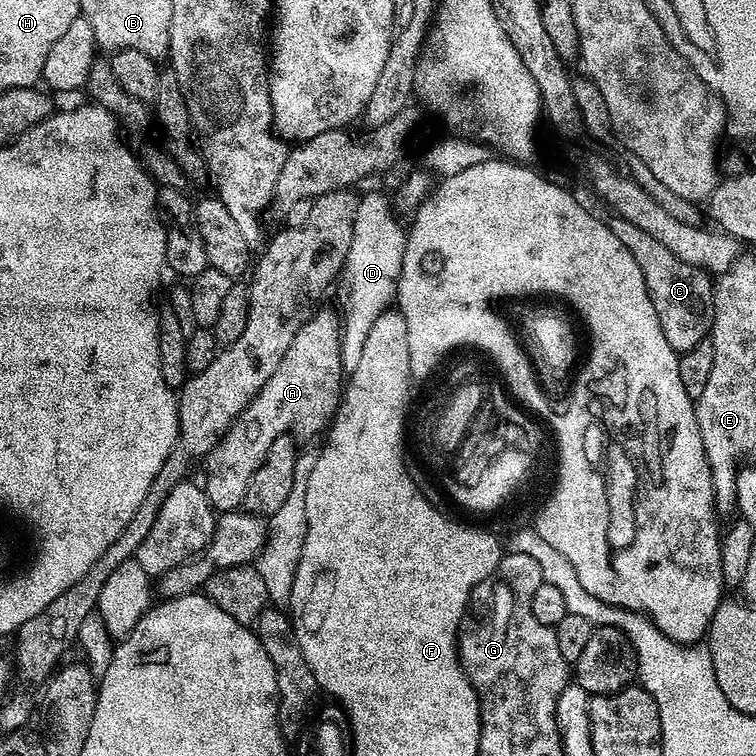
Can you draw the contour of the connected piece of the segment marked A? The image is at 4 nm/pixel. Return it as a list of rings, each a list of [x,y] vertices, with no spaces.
[[[318,308],[309,315],[304,325],[300,327],[294,342],[290,342],[290,348],[286,350],[278,370],[274,370],[274,374],[270,374],[266,386],[260,388],[260,393],[244,407],[244,412],[228,427],[228,433],[220,439],[218,444],[212,447],[212,451],[206,457],[208,477],[202,480],[202,487],[217,513],[227,514],[237,511],[241,507],[248,480],[267,458],[271,443],[279,435],[291,433],[297,441],[310,440],[306,442],[312,442],[312,439],[320,431],[320,435],[325,431],[339,407],[338,393],[341,391],[342,381],[346,376],[340,361],[342,320],[337,313],[335,316],[330,309]]]

